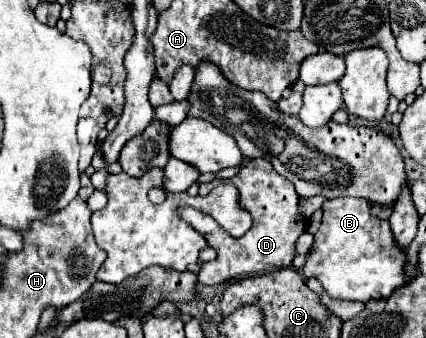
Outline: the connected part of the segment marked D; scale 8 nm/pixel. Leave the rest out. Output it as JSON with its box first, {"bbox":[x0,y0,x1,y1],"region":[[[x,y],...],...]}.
{"bbox":[179,158,303,286],"region":[[[255,158],[247,166],[241,166],[241,170],[229,180],[209,182],[207,192],[219,184],[237,186],[239,206],[251,214],[253,224],[251,224],[251,230],[245,234],[245,238],[231,238],[229,234],[217,228],[217,222],[213,222],[213,218],[189,206],[179,208],[179,216],[189,226],[193,226],[199,234],[203,234],[207,238],[207,244],[217,252],[217,258],[213,262],[201,264],[201,272],[197,274],[199,282],[203,286],[217,286],[237,276],[255,276],[255,272],[267,272],[271,268],[287,268],[293,260],[295,240],[303,234],[303,220],[297,216],[295,186],[287,178],[279,176],[271,168],[269,160],[263,160],[263,158]]]}

